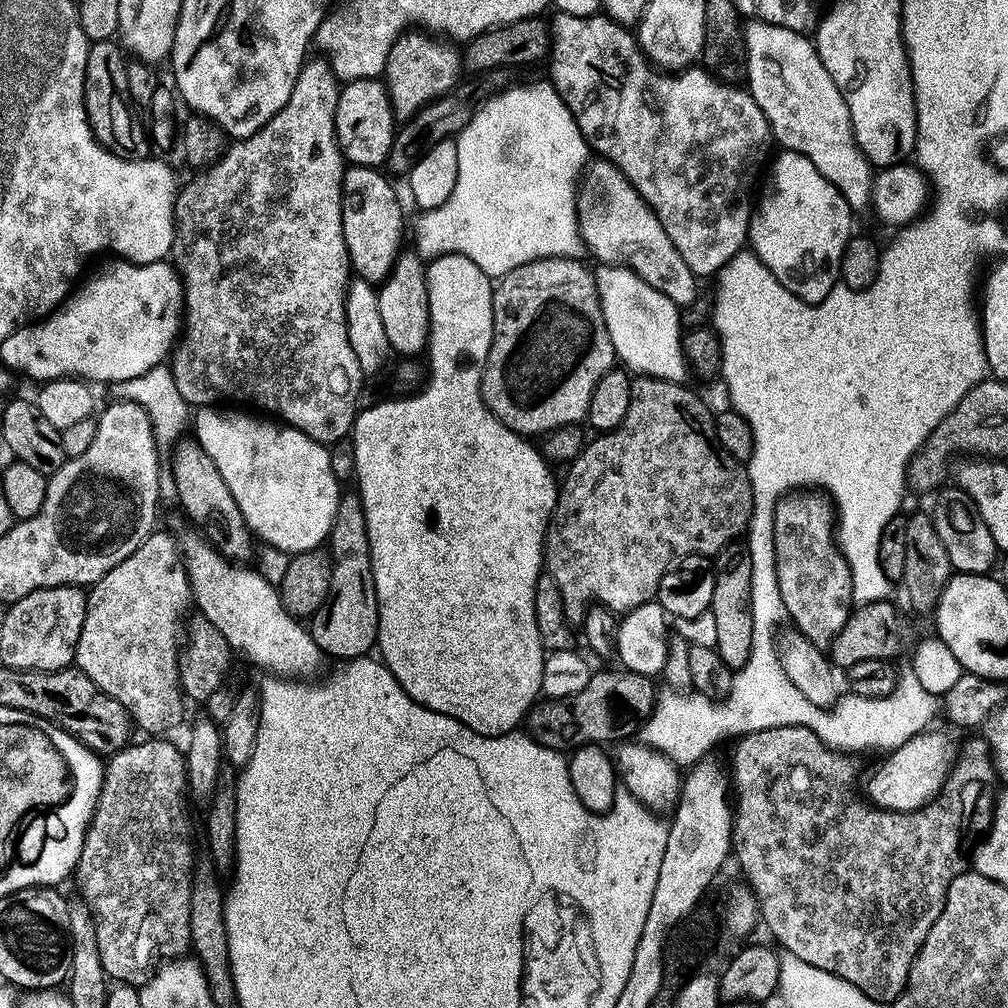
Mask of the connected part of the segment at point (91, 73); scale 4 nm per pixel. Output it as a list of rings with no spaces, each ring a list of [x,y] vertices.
[[[115,39],[93,40],[88,45],[88,57],[86,58],[86,78],[84,79],[84,105],[88,121],[92,127],[92,133],[102,147],[110,150],[118,158],[123,160],[147,160],[149,159],[150,144],[147,139],[136,140],[142,136],[142,124],[132,117],[134,111],[128,95],[128,64],[126,63],[126,52]]]

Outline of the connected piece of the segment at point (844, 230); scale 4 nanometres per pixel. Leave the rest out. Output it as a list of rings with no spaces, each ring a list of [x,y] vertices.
[[[787,150],[779,154],[781,156],[777,160],[775,157],[770,164],[772,177],[768,180],[768,193],[758,200],[752,214],[750,248],[774,274],[774,278],[786,286],[786,290],[790,290],[805,304],[821,304],[840,280],[842,250],[846,250],[846,242],[854,232],[854,213],[839,190],[822,178],[822,174],[818,174],[818,166],[814,166],[810,158]]]

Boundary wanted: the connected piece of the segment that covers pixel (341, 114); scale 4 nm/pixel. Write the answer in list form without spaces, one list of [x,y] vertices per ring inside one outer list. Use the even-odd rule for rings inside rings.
[[[380,78],[347,81],[340,89],[334,114],[334,130],[340,155],[349,165],[357,164],[367,168],[387,165],[388,155],[398,131],[398,121],[392,113],[387,83]]]

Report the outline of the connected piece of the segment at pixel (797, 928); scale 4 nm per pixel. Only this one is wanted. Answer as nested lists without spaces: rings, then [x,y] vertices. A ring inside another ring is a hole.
[[[782,725],[778,728],[766,729],[762,732],[749,732],[736,740],[736,749],[732,752],[732,768],[730,780],[740,787],[740,797],[734,800],[734,815],[732,818],[732,847],[734,860],[740,863],[744,876],[749,880],[752,894],[756,897],[758,916],[766,927],[772,931],[771,939],[777,945],[784,944],[783,951],[794,958],[802,958],[802,962],[810,962],[818,970],[826,970],[862,990],[872,1000],[877,1000],[881,1006],[891,1005],[893,1000],[904,992],[908,985],[908,975],[920,947],[926,942],[934,922],[944,909],[946,894],[950,882],[959,876],[966,868],[966,853],[968,848],[968,819],[979,808],[984,808],[986,801],[980,794],[990,794],[990,784],[997,783],[998,773],[990,759],[990,749],[983,739],[972,740],[955,757],[948,779],[940,787],[940,792],[925,808],[913,812],[887,812],[884,808],[869,806],[867,803],[855,804],[852,801],[852,784],[856,780],[856,764],[847,752],[840,752],[820,740],[818,734],[802,725]]]

